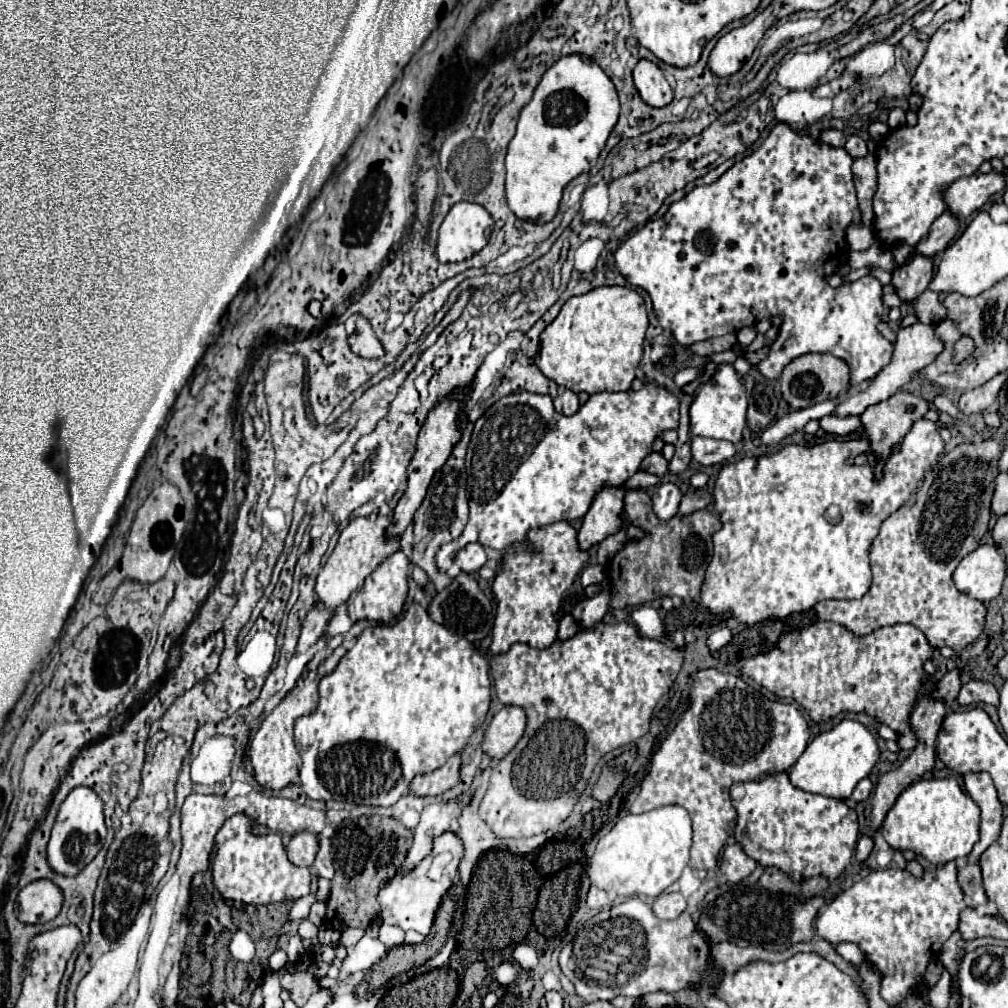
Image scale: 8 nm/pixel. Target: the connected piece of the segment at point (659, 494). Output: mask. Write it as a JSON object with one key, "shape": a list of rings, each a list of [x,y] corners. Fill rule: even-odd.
{"shape":[[[660,483],[654,487],[652,503],[660,519],[672,519],[678,513],[682,491],[674,483]]]}

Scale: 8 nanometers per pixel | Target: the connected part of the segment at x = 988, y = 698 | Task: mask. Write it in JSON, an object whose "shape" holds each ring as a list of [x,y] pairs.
{"shape":[[[968,681],[966,685],[962,685],[962,691],[960,691],[960,695],[958,695],[956,701],[960,705],[970,705],[970,703],[998,705],[1000,703],[1000,693],[988,681]]]}

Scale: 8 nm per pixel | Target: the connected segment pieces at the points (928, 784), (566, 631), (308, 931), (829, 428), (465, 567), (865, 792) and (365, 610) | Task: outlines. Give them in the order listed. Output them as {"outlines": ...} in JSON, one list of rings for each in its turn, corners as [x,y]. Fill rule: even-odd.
{"outlines":[[[[946,777],[946,779],[920,779],[920,781],[912,783],[906,791],[902,791],[900,797],[896,799],[894,807],[888,811],[880,831],[882,831],[882,837],[886,839],[886,843],[892,849],[896,849],[896,851],[914,851],[914,853],[922,855],[924,859],[928,859],[930,863],[940,867],[948,861],[962,859],[972,851],[974,843],[978,841],[978,825],[980,825],[978,805],[970,799],[968,793],[964,793],[960,789],[960,785],[954,777]]],[[[566,615],[566,617],[560,621],[558,639],[570,639],[570,637],[574,637],[578,631],[580,631],[580,625],[574,621],[572,615]]],[[[305,919],[299,925],[297,933],[302,938],[302,940],[305,940],[317,937],[318,930],[318,926],[312,923],[309,919]]],[[[828,415],[828,417],[820,419],[820,427],[826,433],[832,433],[832,435],[848,435],[848,433],[852,433],[852,431],[856,431],[860,427],[860,419],[858,417]]],[[[468,543],[466,547],[462,547],[454,559],[454,563],[464,571],[464,573],[478,573],[478,569],[486,563],[486,553],[484,547],[480,543]]],[[[866,777],[866,779],[862,779],[862,781],[854,787],[850,799],[854,799],[854,801],[864,801],[864,799],[870,795],[870,789],[872,789],[872,783],[870,783],[870,779]]],[[[396,551],[390,555],[372,575],[366,577],[364,587],[358,591],[354,599],[348,603],[348,613],[352,621],[368,619],[368,621],[378,621],[378,623],[390,623],[394,621],[404,607],[404,601],[408,597],[408,557],[402,551]]]]}

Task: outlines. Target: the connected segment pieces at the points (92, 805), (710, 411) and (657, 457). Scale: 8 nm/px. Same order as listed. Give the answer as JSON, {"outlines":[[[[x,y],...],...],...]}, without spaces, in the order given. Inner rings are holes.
{"outlines":[[[[80,785],[68,793],[60,805],[52,837],[48,843],[48,863],[54,871],[62,875],[78,875],[102,849],[106,841],[106,823],[104,823],[104,803],[100,795],[86,785]]],[[[720,363],[716,375],[706,381],[690,405],[690,433],[738,443],[746,427],[746,387],[732,363]]],[[[652,451],[648,457],[644,457],[644,463],[640,465],[640,469],[642,469],[642,471],[648,471],[648,473],[652,473],[652,475],[662,477],[662,475],[668,473],[668,461],[664,459],[662,453],[654,453],[654,451]]]]}

